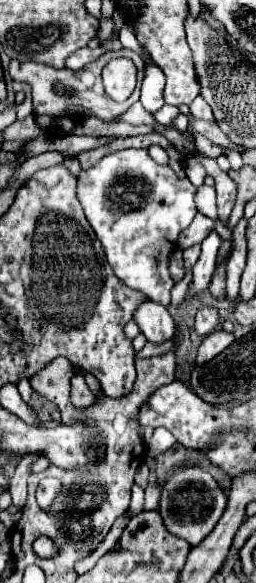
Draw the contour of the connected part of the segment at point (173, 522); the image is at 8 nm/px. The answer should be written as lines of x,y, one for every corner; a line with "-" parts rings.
190,467
162,485
160,513
170,533
184,537
192,547
196,547
216,527
220,515
224,513
226,501
226,493
218,487
218,481
210,471
202,467

